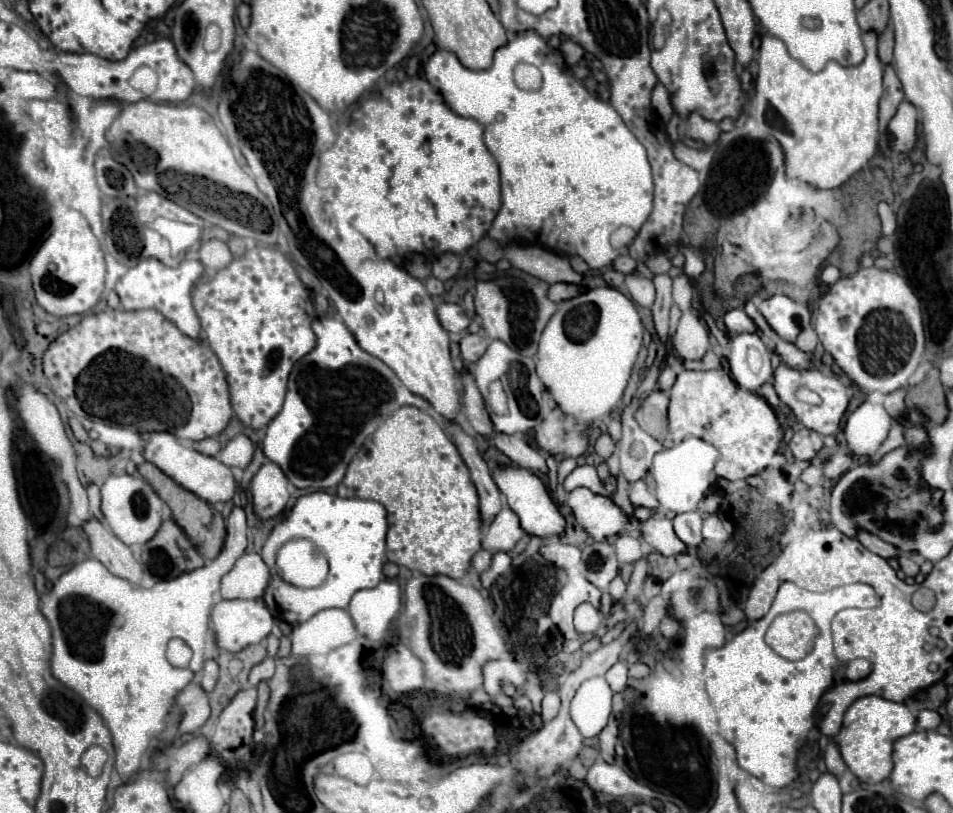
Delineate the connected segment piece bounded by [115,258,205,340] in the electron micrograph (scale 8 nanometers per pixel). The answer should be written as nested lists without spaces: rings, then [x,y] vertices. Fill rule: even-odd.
[[[145,258],[137,266],[129,268],[129,272],[117,282],[115,292],[119,294],[123,310],[133,312],[133,310],[153,308],[161,312],[169,322],[173,322],[185,336],[199,340],[201,326],[191,302],[191,290],[197,282],[203,280],[203,276],[205,276],[205,266],[199,260],[183,260],[177,268],[169,268],[155,258]]]

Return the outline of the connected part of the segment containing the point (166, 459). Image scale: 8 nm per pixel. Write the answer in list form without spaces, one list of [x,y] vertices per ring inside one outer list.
[[[157,432],[157,434],[139,434],[143,440],[143,458],[151,464],[155,464],[163,474],[167,474],[171,480],[175,480],[181,488],[193,492],[195,496],[199,496],[201,500],[209,502],[209,504],[217,504],[217,502],[227,502],[235,496],[235,478],[231,474],[231,470],[221,464],[217,458],[213,456],[205,456],[197,450],[185,448],[177,442],[177,438],[173,438],[173,434],[165,434],[165,432]]]

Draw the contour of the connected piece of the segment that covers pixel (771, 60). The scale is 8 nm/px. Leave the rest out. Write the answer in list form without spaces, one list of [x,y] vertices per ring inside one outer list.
[[[865,32],[863,42],[867,48],[867,56],[859,66],[841,66],[837,62],[829,62],[821,72],[811,72],[789,56],[785,44],[779,38],[769,34],[761,38],[757,60],[759,74],[755,80],[755,104],[757,98],[763,98],[765,104],[783,118],[783,130],[773,130],[773,138],[783,148],[787,178],[805,182],[819,190],[833,190],[845,184],[853,174],[863,170],[875,156],[879,136],[877,112],[883,94],[883,64],[877,56],[877,34]]]

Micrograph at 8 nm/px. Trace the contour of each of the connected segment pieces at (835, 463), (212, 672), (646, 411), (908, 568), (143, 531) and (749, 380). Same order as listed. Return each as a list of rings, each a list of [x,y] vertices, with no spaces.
[[[831,454],[823,462],[823,476],[831,482],[837,482],[851,468],[851,456],[847,454]]]
[[[207,660],[205,662],[205,668],[203,668],[203,676],[201,676],[201,686],[211,692],[215,688],[215,682],[217,682],[217,672],[219,672],[219,666],[215,660]]]
[[[655,390],[635,412],[639,426],[655,438],[667,434],[667,404],[669,398],[661,390]]]
[[[899,556],[899,566],[901,566],[901,570],[905,572],[905,576],[909,576],[909,578],[915,578],[915,576],[919,574],[919,564],[917,564],[917,560],[913,560],[913,558],[909,558],[909,556]]]
[[[111,474],[105,480],[105,484],[101,486],[101,512],[111,532],[127,546],[149,542],[159,526],[171,518],[171,510],[147,482],[139,476],[133,478],[127,474]]]
[[[737,334],[729,344],[729,374],[743,390],[759,390],[771,376],[771,356],[757,334]]]

